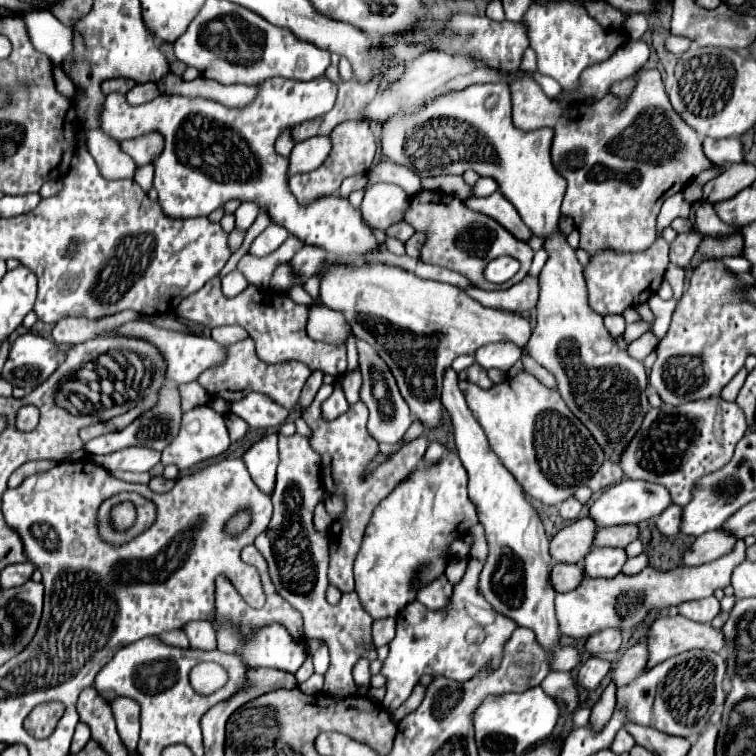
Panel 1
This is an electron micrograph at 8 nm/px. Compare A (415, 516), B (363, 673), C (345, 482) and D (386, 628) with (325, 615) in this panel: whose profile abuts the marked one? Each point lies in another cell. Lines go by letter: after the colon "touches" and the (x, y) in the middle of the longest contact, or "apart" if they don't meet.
A: touches (362, 606)
B: touches (354, 666)
C: touches (320, 465)
D: touches (371, 637)

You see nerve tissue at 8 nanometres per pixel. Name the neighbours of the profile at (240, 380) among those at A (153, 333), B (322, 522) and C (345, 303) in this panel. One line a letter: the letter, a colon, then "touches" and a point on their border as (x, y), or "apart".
A: touches (214, 366)
B: apart
C: apart

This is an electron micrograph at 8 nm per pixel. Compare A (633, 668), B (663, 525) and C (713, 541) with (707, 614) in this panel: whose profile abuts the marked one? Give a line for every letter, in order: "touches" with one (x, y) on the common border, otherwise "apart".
A: apart
B: apart
C: apart

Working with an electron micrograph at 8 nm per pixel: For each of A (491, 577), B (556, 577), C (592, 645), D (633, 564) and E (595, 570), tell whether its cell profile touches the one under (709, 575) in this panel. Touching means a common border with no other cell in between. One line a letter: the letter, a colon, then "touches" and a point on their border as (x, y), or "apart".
A: touches (556, 618)
B: touches (571, 590)
C: touches (603, 629)
D: touches (634, 574)
E: touches (601, 577)

